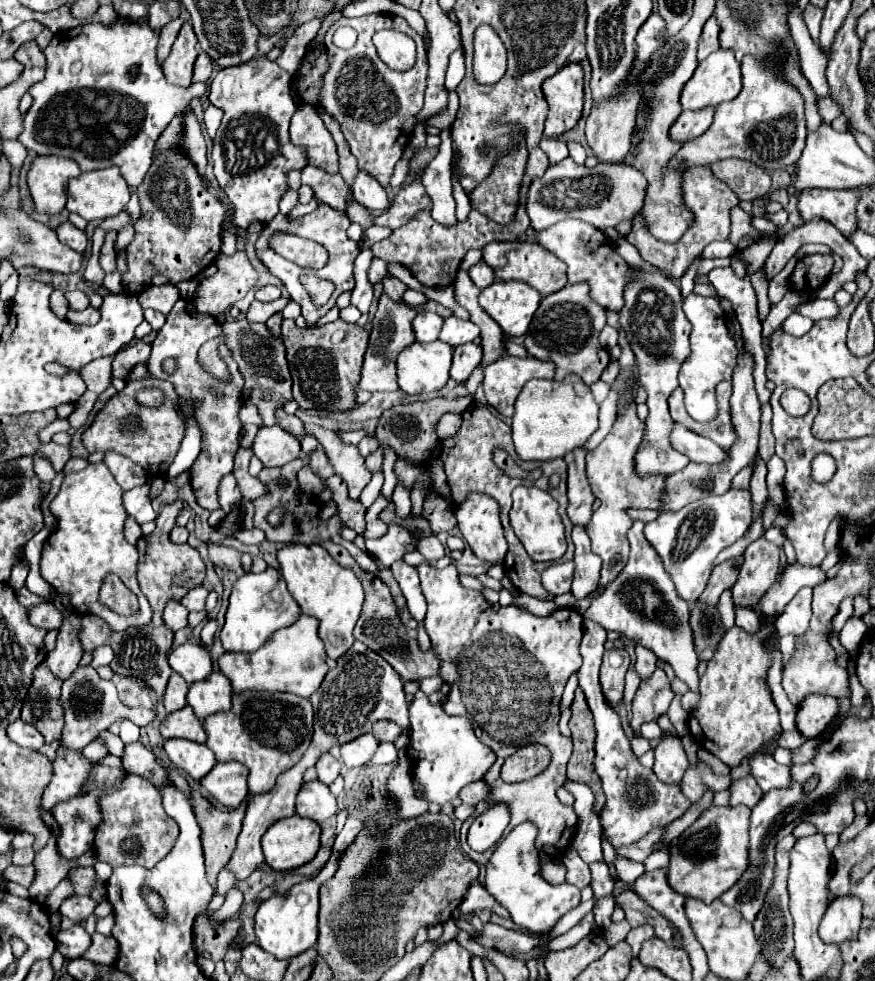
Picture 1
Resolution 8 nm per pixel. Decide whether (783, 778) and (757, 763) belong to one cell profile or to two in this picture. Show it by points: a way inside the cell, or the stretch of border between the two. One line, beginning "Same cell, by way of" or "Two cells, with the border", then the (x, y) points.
Same cell, by way of (770, 774)

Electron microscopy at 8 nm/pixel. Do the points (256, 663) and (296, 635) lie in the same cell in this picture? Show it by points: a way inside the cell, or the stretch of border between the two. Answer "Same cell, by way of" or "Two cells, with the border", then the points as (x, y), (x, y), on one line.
Same cell, by way of (275, 647)

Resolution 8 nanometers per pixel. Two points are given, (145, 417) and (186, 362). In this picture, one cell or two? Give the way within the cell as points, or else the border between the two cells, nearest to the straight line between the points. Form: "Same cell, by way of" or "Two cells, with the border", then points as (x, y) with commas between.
Two cells, with the border (149, 374), (173, 384), (180, 400), (180, 407)

